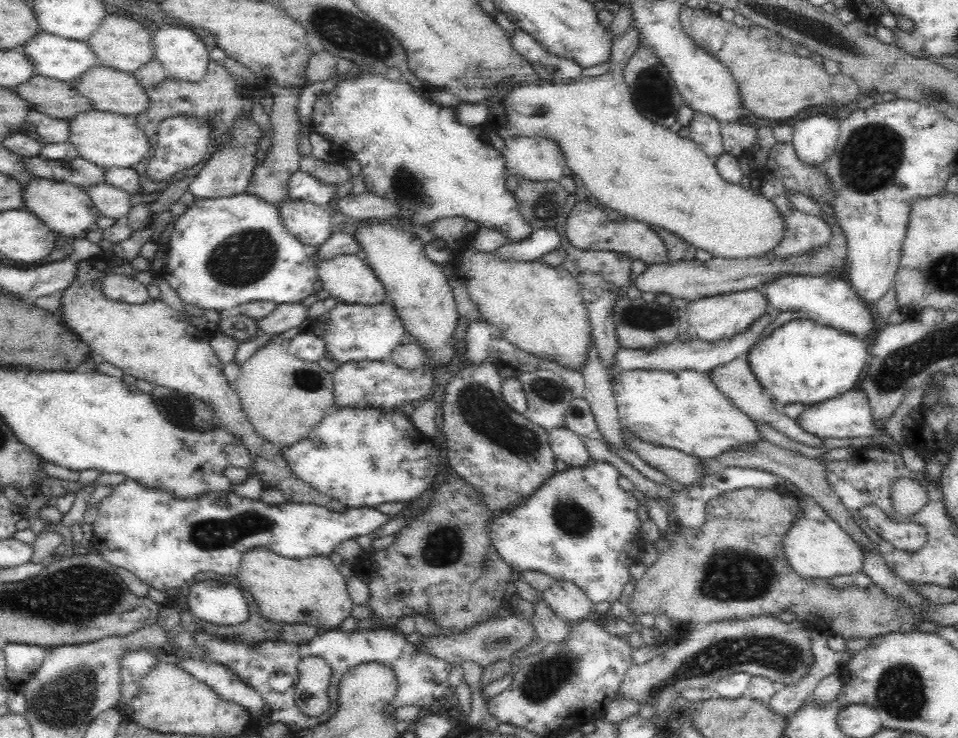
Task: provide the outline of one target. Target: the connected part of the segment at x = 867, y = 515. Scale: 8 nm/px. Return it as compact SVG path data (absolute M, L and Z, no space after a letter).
M864 505L859 510L867 525L896 549L914 552L927 543L928 531L925 526L910 520L896 522L876 505Z

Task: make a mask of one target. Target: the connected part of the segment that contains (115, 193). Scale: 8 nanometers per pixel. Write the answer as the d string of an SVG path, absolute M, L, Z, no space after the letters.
M100 183L84 189L91 196L97 211L106 218L118 220L120 217L126 217L134 206L132 197L126 191L111 184Z

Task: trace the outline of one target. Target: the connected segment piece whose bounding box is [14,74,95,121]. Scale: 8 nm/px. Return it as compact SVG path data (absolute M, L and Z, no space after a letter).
M34 74L27 83L22 83L14 90L20 98L32 104L34 109L62 120L68 121L76 115L95 109L89 98L82 96L68 84L70 83Z

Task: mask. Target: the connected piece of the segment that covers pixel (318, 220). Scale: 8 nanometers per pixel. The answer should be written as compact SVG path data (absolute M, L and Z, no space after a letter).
M289 198L281 204L279 213L288 232L309 250L322 246L334 232L327 207Z

